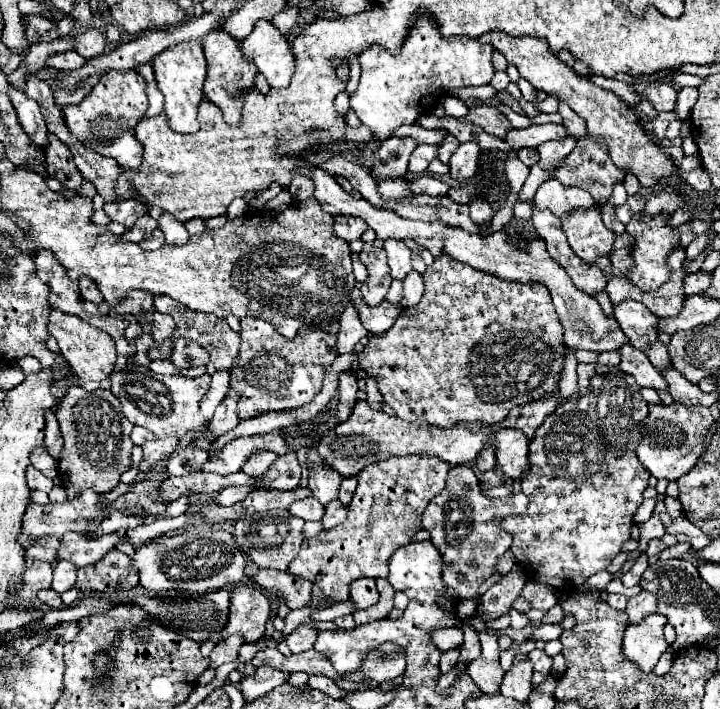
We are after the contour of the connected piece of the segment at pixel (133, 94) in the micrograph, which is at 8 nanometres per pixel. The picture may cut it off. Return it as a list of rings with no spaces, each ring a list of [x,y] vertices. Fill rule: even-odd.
[[[111,70],[105,76],[101,76],[101,80],[93,86],[93,90],[75,106],[67,104],[61,108],[63,118],[67,128],[71,130],[71,134],[81,140],[85,146],[93,148],[97,146],[99,150],[103,150],[103,146],[107,146],[107,140],[103,144],[89,138],[91,134],[111,134],[113,142],[109,140],[109,146],[113,146],[113,158],[118,164],[124,168],[138,169],[142,162],[143,147],[135,138],[135,126],[137,120],[141,120],[145,116],[149,102],[147,102],[147,94],[145,94],[145,80],[141,74],[137,74],[135,70],[129,72],[117,72]]]

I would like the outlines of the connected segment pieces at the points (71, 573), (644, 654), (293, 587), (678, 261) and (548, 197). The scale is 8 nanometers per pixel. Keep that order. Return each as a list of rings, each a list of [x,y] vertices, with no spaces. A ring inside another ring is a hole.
[[[59,560],[57,566],[55,566],[55,572],[53,572],[51,590],[55,590],[57,594],[63,594],[65,590],[73,588],[73,584],[75,584],[75,572],[77,572],[77,566],[73,566],[67,560]]]
[[[653,614],[653,616],[647,616],[639,624],[627,626],[625,630],[623,652],[629,660],[637,662],[643,672],[653,672],[661,654],[669,648],[663,636],[665,624],[667,624],[665,616]]]
[[[257,570],[251,580],[275,594],[275,596],[283,596],[285,604],[293,610],[293,608],[305,608],[311,600],[311,588],[313,584],[309,584],[309,580],[301,580],[297,576],[289,576],[287,572],[277,572],[277,570]]]
[[[679,244],[671,254],[669,254],[669,266],[673,268],[673,270],[679,270],[681,266],[683,266],[683,262],[685,262],[685,248]]]
[[[553,178],[539,186],[533,198],[533,206],[539,210],[549,210],[557,218],[567,218],[577,208],[589,210],[599,204],[593,200],[593,196],[589,196],[589,192],[581,188],[565,188],[559,180]]]

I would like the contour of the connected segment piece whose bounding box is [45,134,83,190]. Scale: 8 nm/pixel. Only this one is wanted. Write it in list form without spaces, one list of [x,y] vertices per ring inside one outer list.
[[[49,134],[49,148],[45,152],[45,168],[51,178],[57,178],[69,190],[77,190],[83,182],[83,176],[73,162],[71,150],[53,134]]]

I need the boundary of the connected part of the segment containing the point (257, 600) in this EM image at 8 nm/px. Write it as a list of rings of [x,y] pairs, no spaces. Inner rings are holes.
[[[237,584],[231,590],[229,618],[225,630],[221,632],[223,640],[233,634],[239,634],[243,642],[257,642],[265,632],[269,614],[269,600],[261,590],[247,584]]]

